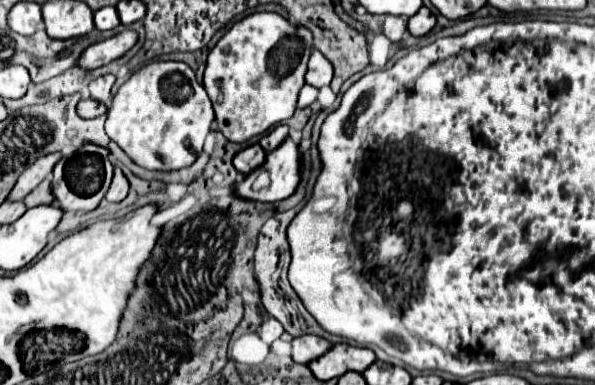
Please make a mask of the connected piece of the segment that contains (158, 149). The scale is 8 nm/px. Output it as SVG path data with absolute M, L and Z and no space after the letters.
M156 60L140 70L136 70L116 92L112 106L108 110L106 118L106 134L118 142L118 146L138 164L148 170L178 170L184 166L190 166L196 156L202 152L204 138L210 130L210 124L214 120L212 102L204 90L204 86L198 84L194 72L184 62L174 60Z

